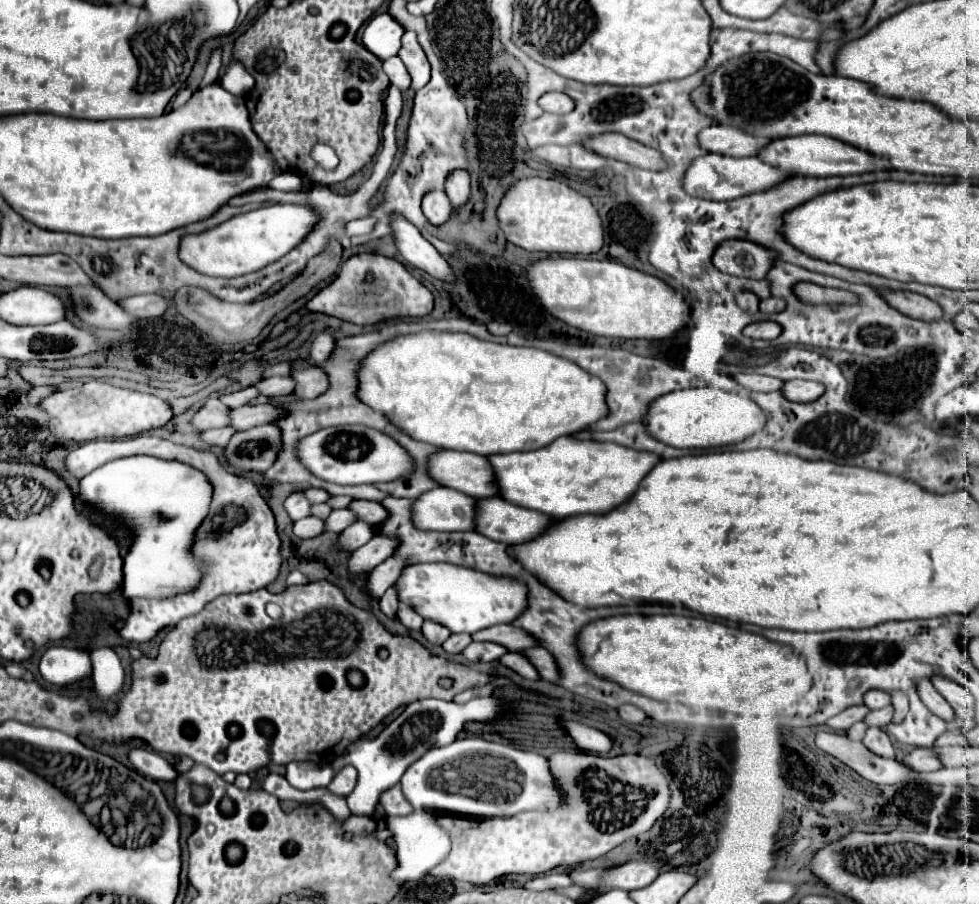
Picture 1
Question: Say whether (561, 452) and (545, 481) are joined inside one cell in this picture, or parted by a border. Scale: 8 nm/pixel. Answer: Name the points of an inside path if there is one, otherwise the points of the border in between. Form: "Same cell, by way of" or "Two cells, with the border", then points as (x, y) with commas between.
Same cell, by way of (549, 464)

